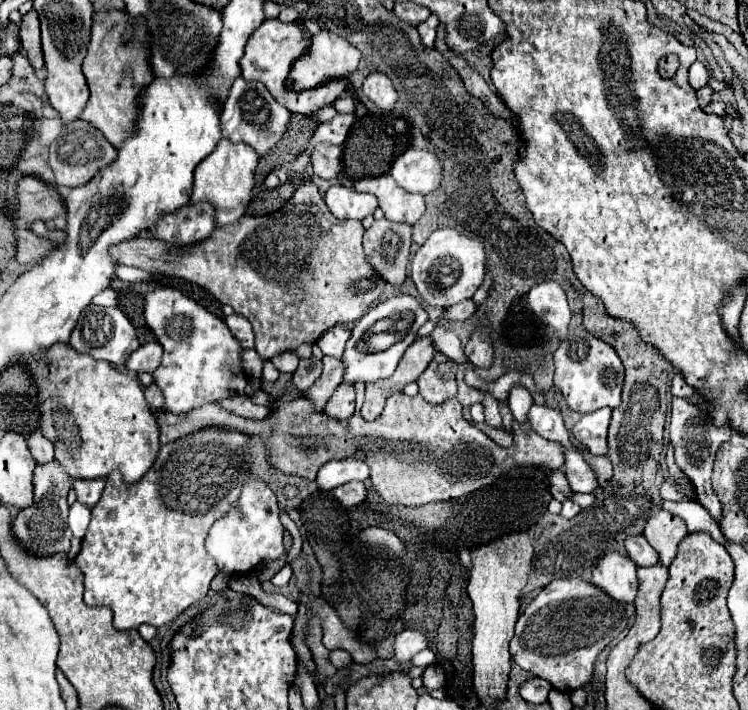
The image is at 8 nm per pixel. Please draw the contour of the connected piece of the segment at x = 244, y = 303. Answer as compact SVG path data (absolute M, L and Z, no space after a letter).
M304 182L294 192L292 200L284 204L282 210L268 216L242 216L236 226L218 228L204 242L196 242L192 246L168 246L162 240L152 238L136 238L134 242L124 242L122 246L114 246L110 256L116 264L126 264L134 268L142 268L156 274L168 274L188 280L204 290L208 290L220 304L228 304L236 314L244 316L254 330L256 352L262 358L272 358L286 350L298 348L300 344L316 342L326 330L336 324L356 322L384 292L386 280L378 276L378 272L366 260L362 250L364 226L354 220L340 220L328 228L316 224L312 216L318 212L326 212L328 206L320 196L314 182Z

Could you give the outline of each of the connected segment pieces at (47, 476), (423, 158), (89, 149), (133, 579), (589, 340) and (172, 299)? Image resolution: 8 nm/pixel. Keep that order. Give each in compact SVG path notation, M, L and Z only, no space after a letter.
M58 460L36 466L36 470L34 470L34 504L20 510L20 514L16 516L14 526L12 526L16 540L28 552L46 556L46 554L70 550L72 532L68 528L68 502L66 502L70 486L72 486L72 476L66 472L66 468Z
M410 148L396 158L390 174L404 190L428 194L440 186L442 164L434 152Z
M80 118L70 124L64 124L62 132L50 146L50 168L54 172L56 184L68 188L88 184L90 178L94 178L94 174L100 172L102 168L110 166L114 158L118 158L116 148L104 138L104 134L98 128L94 128L90 122Z
M210 426L164 444L152 468L134 484L126 484L118 470L110 472L106 490L98 506L92 508L92 522L82 538L82 550L76 556L76 564L84 574L84 602L90 606L108 606L118 630L132 630L144 622L154 628L164 626L200 602L218 574L218 566L206 552L204 540L212 524L238 504L250 464L250 438L246 434Z
M584 328L576 330L568 340L562 342L562 346L554 352L554 386L562 392L566 406L580 414L590 414L598 408L616 408L622 394L622 382L624 382L624 370L622 362L618 360L618 354L614 348L606 346L602 340L588 334Z
M160 286L144 296L144 320L164 348L162 362L152 376L164 394L168 410L182 414L206 402L244 394L248 376L240 366L242 346L220 318L184 296L180 290Z

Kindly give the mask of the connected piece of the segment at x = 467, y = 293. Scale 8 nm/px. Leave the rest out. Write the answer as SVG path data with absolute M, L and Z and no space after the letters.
M452 228L432 232L412 260L412 280L420 296L436 308L450 308L466 298L472 298L472 294L484 280L484 272L486 272L486 252L482 242L466 238Z

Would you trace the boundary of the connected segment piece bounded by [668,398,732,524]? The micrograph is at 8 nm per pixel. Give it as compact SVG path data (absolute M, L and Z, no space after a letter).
M674 398L672 400L672 414L670 414L670 428L668 428L668 432L670 432L670 440L674 444L674 456L676 456L678 468L694 484L694 488L698 492L698 502L720 524L720 520L722 520L722 504L720 504L718 496L714 494L714 490L710 486L710 474L712 474L712 468L714 468L716 454L718 454L720 446L730 440L732 430L728 426L720 426L720 428L714 426L710 422L710 414L706 410L700 410L698 406L690 404L684 398Z

